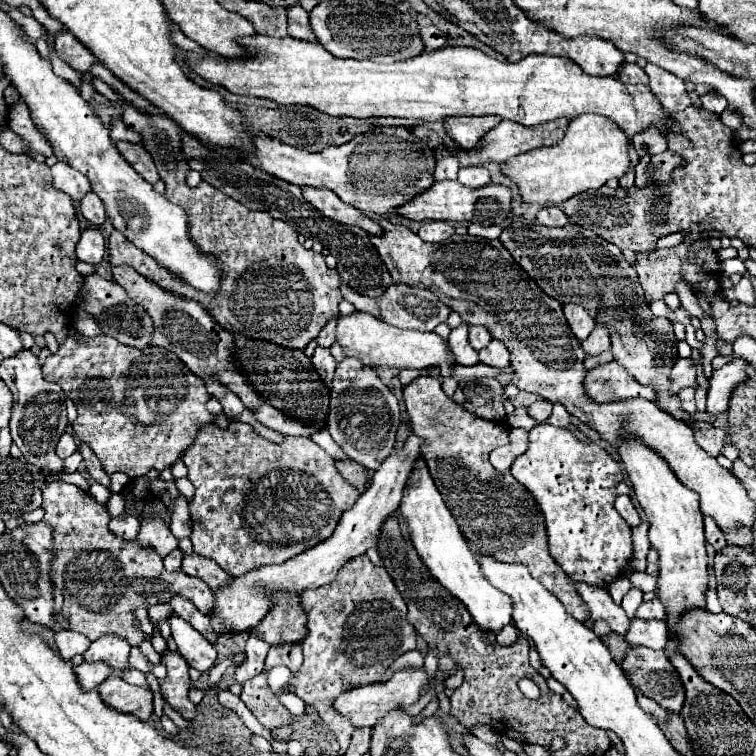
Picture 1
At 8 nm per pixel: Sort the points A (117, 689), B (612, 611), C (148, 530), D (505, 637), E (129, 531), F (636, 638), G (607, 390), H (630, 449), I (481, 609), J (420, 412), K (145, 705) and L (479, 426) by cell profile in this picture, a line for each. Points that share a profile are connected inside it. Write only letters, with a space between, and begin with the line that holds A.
A K
B
C
D
E
F
G
H
I
J L

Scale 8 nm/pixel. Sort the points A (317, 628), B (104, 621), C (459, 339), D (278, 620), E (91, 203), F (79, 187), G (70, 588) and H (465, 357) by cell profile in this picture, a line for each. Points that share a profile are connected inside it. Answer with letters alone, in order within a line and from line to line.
A
B G
C H
D
E
F

